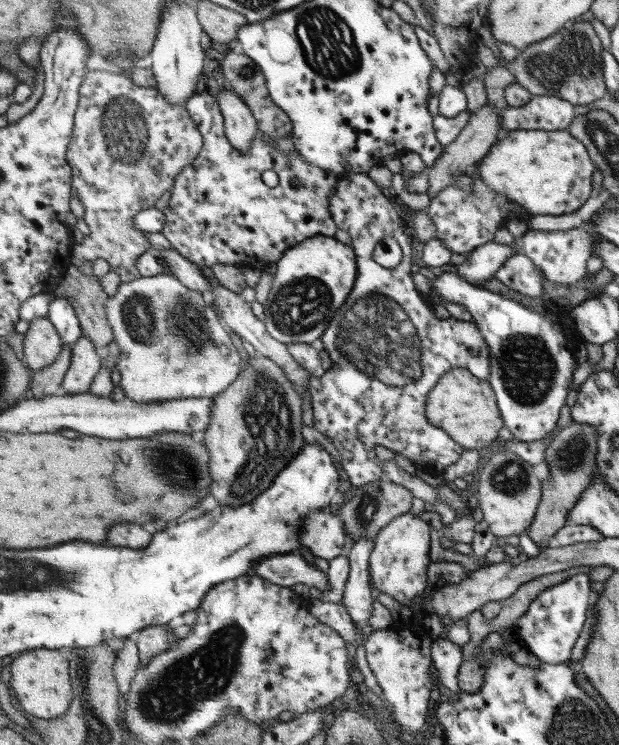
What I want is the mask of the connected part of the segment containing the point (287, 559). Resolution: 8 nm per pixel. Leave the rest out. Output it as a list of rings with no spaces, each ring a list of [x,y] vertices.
[[[297,552],[265,557],[255,565],[252,574],[267,578],[279,586],[290,587],[301,582],[323,591],[331,585],[327,572],[311,566]]]

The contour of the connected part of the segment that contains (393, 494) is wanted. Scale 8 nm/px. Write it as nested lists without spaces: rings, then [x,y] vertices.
[[[385,478],[357,487],[357,494],[339,509],[345,529],[347,529],[347,537],[351,538],[354,543],[365,537],[367,539],[377,538],[383,526],[391,524],[397,516],[403,516],[412,509],[415,497],[406,486],[385,480]]]

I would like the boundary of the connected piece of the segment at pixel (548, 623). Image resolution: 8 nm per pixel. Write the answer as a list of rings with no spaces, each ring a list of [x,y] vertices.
[[[582,578],[556,580],[531,604],[529,611],[521,617],[519,635],[526,648],[543,663],[557,665],[571,661],[573,649],[581,639],[587,622],[587,611],[591,606],[591,584]]]

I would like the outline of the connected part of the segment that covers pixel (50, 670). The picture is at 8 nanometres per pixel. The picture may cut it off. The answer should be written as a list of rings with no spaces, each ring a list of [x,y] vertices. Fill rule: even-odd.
[[[58,649],[27,650],[13,662],[11,684],[17,702],[28,713],[45,720],[63,718],[69,712],[74,700],[73,679],[70,677],[70,663],[61,656]]]

